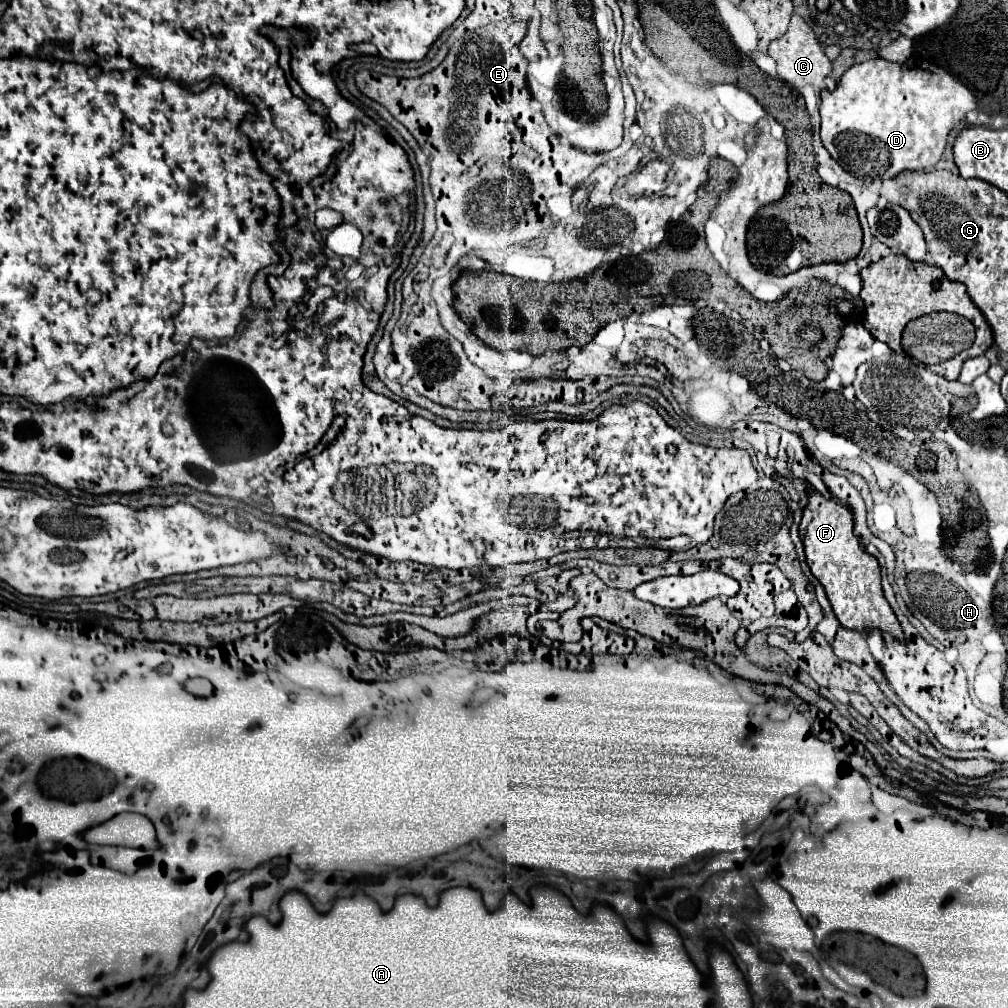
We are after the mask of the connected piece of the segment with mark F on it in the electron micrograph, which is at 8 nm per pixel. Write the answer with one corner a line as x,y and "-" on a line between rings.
810,489
810,505
804,509
802,523
800,523
800,535
806,547
806,561
812,571
812,575
822,583
826,597
832,605
832,611
836,613
838,621
852,629
852,631
868,631
868,629
880,629
890,633
896,641
904,643
904,631
888,605
882,585
880,585
880,565
876,557
868,555
860,541
856,539
852,527
852,513
846,505
838,503
836,499
826,499
818,491

